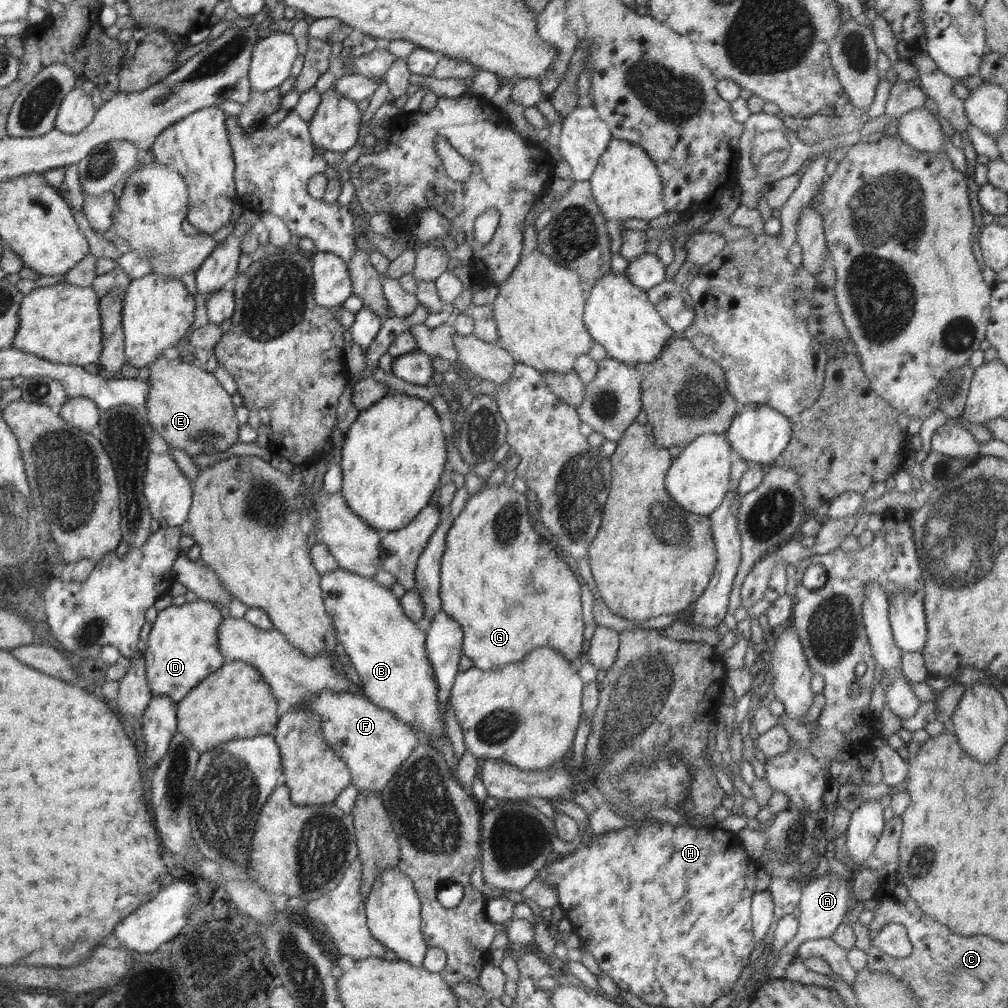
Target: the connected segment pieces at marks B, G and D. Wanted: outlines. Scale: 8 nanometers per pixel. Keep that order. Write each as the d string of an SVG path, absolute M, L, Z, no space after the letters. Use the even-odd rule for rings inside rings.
M338 568L322 575L320 583L326 613L332 619L337 638L352 663L351 671L357 681L358 691L376 706L389 710L398 720L415 728L423 740L430 740L432 734L443 736L438 684L427 655L425 627L408 619L403 614L399 598L394 596L391 589L378 586L373 579Z
M505 483L494 486L485 484L478 492L471 494L464 509L456 516L453 524L447 530L445 550L441 557L440 568L439 597L441 598L441 611L448 614L454 622L458 622L463 628L462 653L472 660L474 667L480 670L496 670L514 661L519 661L526 657L533 648L541 646L552 647L569 661L579 658L582 654L582 641L584 640L582 634L585 625L580 602L581 586L571 572L569 565L562 562L543 540L544 538L534 531L534 527L530 523L525 494L512 489Z
M196 598L188 599L180 606L173 604L158 611L158 617L152 623L149 633L146 654L143 655L146 663L147 684L153 695L165 696L179 703L194 686L223 665L224 658L218 648L218 627L222 620L220 610L216 608L215 603Z

